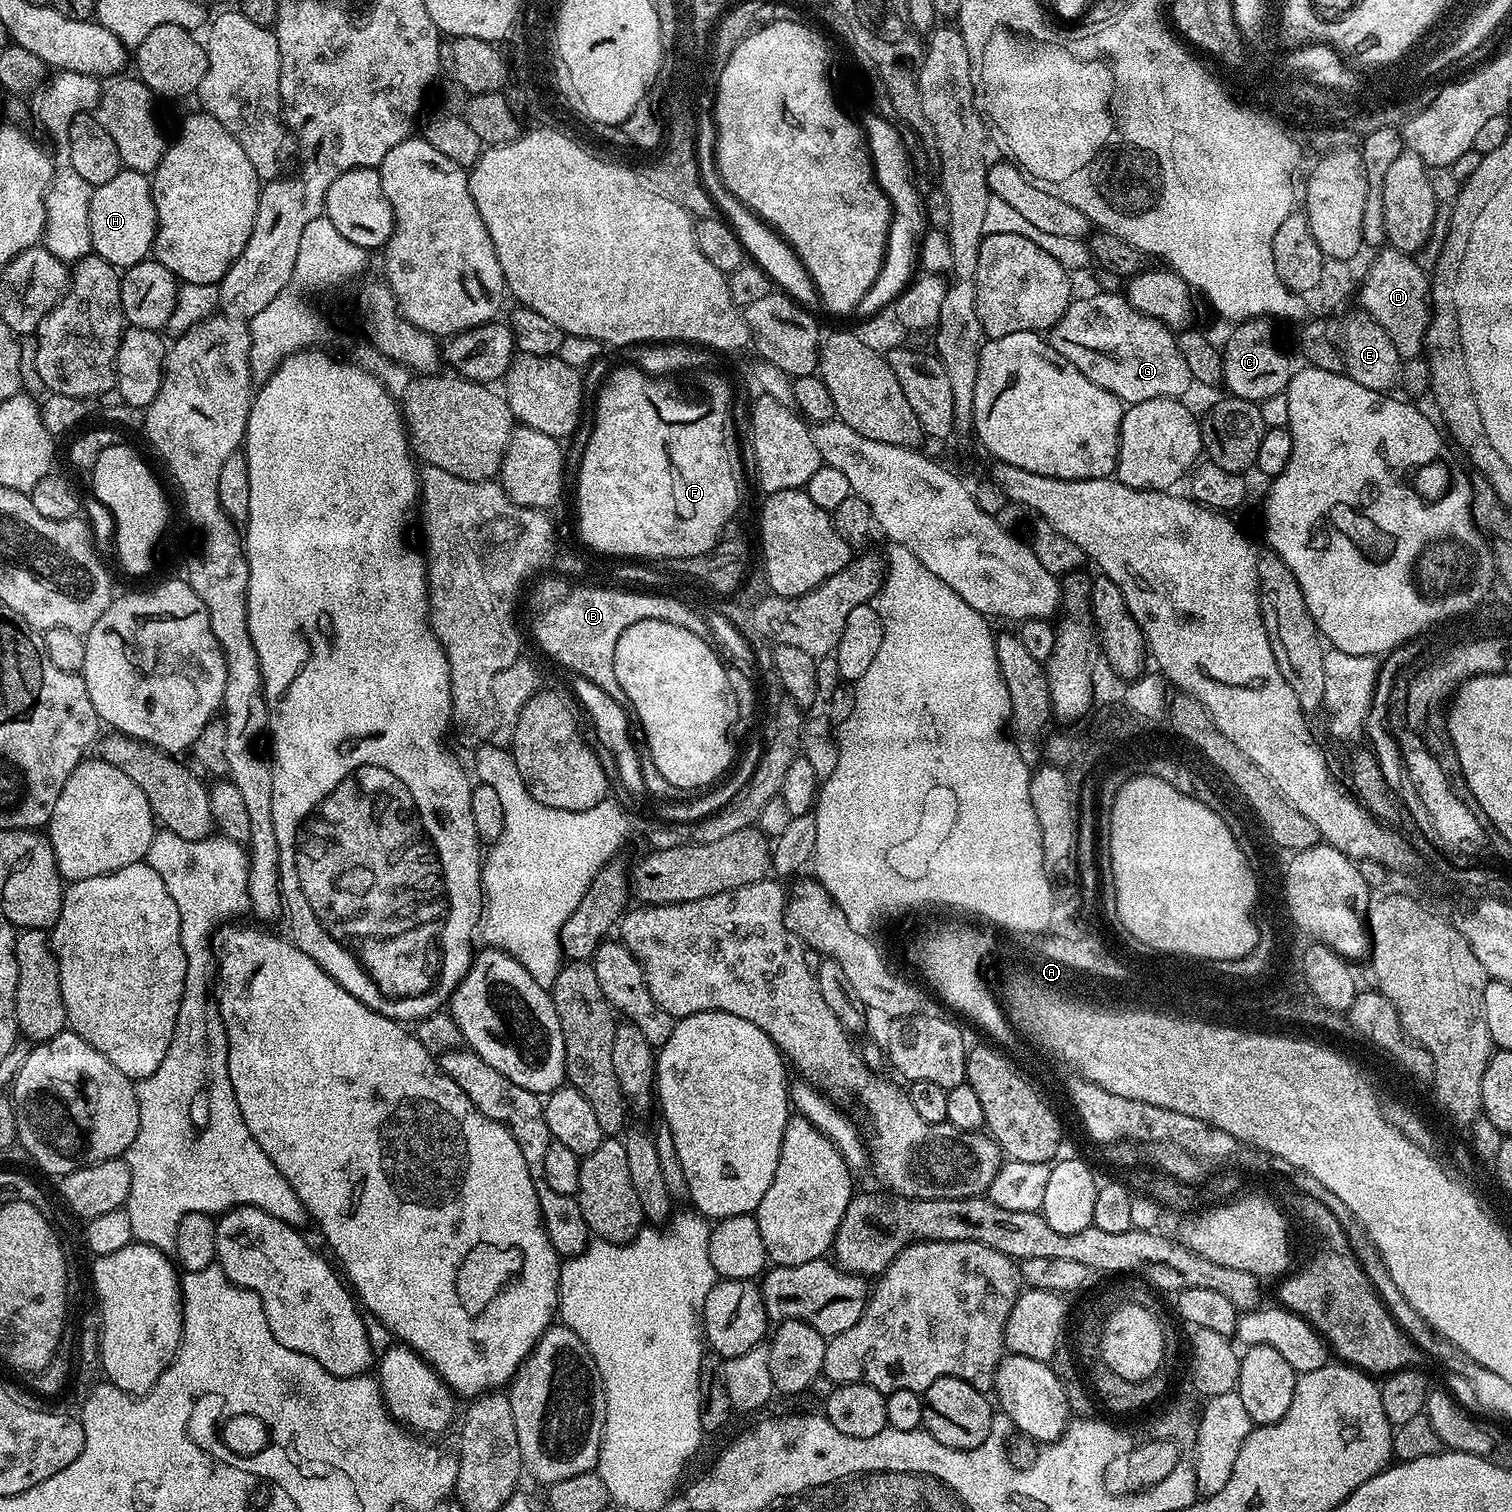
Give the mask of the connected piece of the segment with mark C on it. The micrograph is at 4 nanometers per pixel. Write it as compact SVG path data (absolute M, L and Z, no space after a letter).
M1268 318L1259 320L1246 320L1235 325L1236 328L1228 336L1228 345L1223 345L1222 355L1224 357L1224 378L1223 387L1228 387L1227 391L1231 395L1243 400L1255 400L1257 402L1266 398L1274 398L1281 395L1287 389L1289 380L1292 379L1293 369L1288 368L1288 360L1284 357L1284 352L1276 348L1276 340L1272 337L1273 321Z

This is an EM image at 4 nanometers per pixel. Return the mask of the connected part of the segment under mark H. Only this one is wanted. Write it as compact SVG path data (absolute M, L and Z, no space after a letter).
M122 170L110 178L110 182L102 182L92 189L89 206L90 238L92 252L110 262L118 270L134 266L138 262L149 259L152 243L156 237L156 207L152 197L152 181L145 173Z

